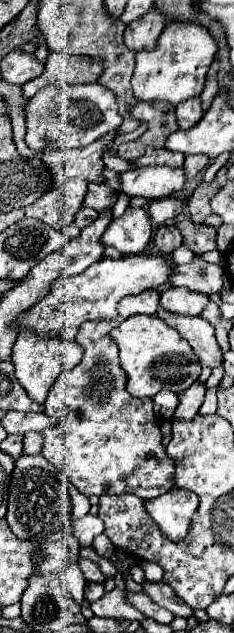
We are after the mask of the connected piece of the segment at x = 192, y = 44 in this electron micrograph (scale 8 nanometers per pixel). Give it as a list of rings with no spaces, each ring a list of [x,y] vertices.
[[[169,23],[153,51],[141,51],[135,55],[135,71],[131,79],[135,97],[139,101],[165,101],[173,107],[199,97],[215,53],[217,43],[205,27],[195,23]]]

